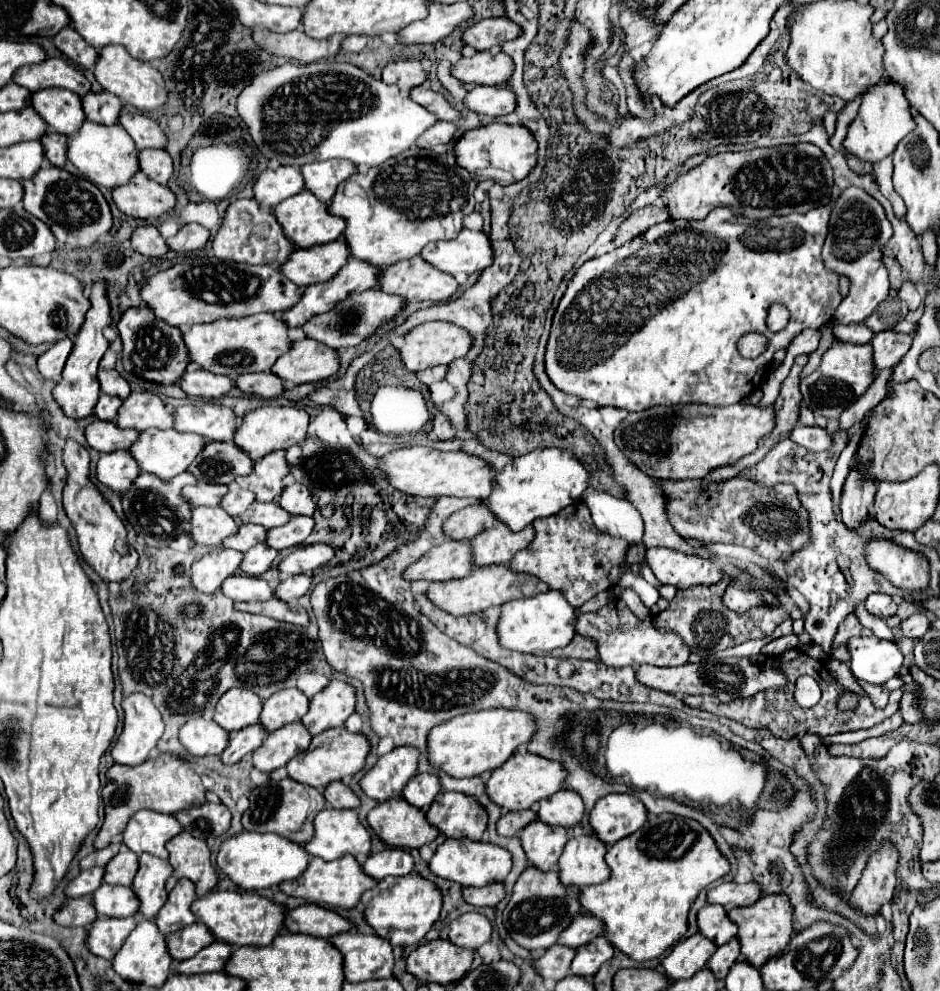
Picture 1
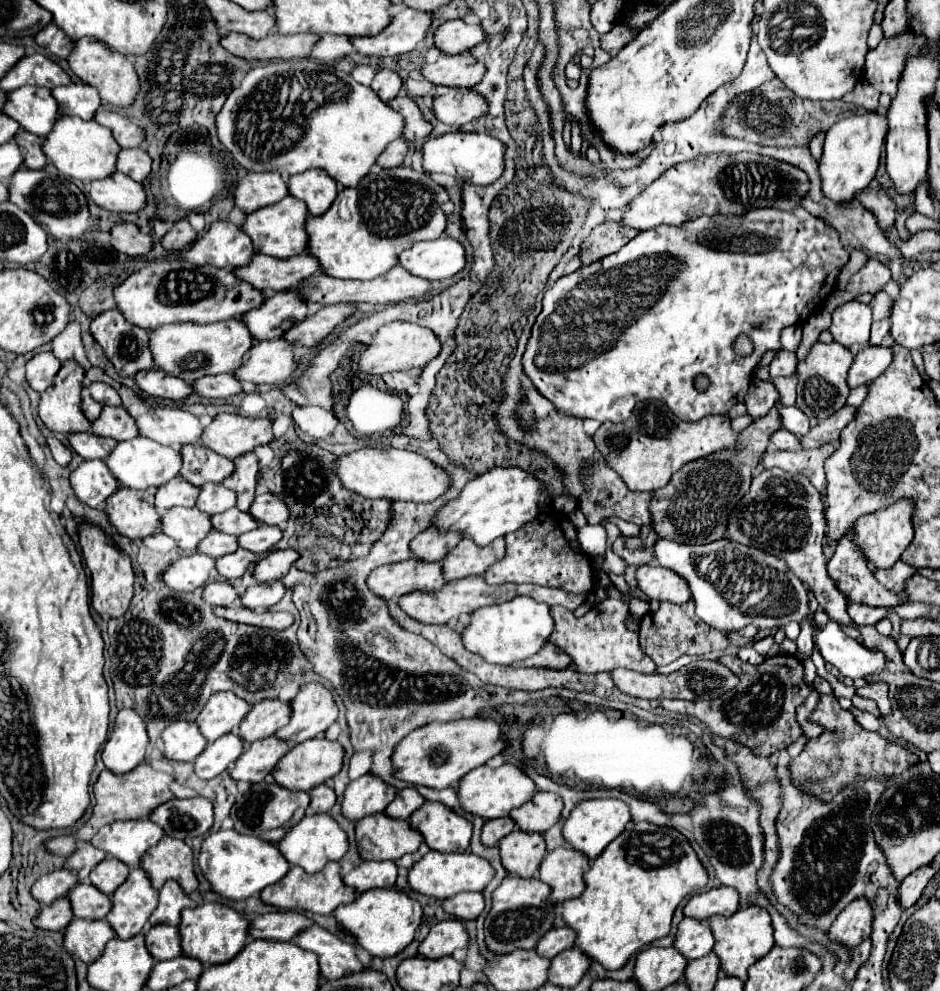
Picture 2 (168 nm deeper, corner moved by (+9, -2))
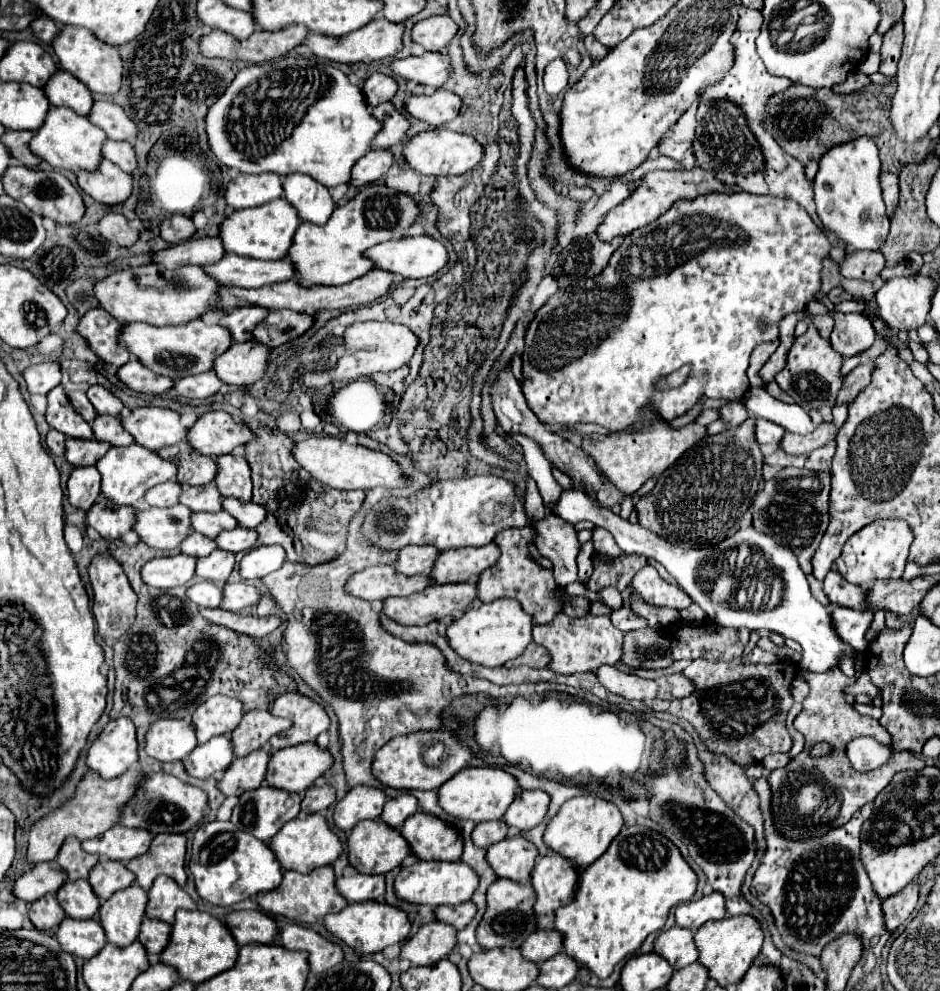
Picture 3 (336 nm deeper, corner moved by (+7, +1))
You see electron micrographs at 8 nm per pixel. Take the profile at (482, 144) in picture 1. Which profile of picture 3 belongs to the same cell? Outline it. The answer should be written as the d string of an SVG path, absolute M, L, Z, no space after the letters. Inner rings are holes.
M432 129L412 137L404 147L404 157L412 169L424 175L462 175L480 165L480 161L484 159L484 147L472 135L454 133L448 129Z

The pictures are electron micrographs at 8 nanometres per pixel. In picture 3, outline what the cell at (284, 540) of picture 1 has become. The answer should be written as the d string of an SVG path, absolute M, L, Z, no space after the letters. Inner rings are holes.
M236 527L236 529L232 529L228 533L220 533L216 537L220 549L228 549L234 553L252 549L256 545L256 539L258 539L256 529L246 529L246 527Z

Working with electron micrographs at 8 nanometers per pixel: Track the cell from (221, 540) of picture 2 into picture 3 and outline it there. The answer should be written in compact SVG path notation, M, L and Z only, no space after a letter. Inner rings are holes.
M192 533L192 537L188 537L188 541L184 541L184 545L180 545L180 551L192 557L202 557L208 555L216 549L216 539L210 539L202 533Z

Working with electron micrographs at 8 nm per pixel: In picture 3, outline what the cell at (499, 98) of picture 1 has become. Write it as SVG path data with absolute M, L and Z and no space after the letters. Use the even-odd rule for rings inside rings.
M438 89L434 95L412 95L406 99L406 111L432 127L452 121L460 113L460 107L460 97L446 89Z

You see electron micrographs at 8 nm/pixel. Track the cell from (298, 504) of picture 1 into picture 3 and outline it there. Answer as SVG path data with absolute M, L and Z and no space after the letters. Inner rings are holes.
M224 499L224 511L232 513L236 521L240 521L240 527L258 527L268 517L268 509L258 503L242 503L236 499Z

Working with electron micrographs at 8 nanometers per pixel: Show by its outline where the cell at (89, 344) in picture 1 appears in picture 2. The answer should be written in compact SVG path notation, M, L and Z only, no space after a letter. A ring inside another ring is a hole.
M72 360L66 362L56 374L52 386L40 394L38 414L48 430L60 434L88 432L90 422L80 410L84 370Z

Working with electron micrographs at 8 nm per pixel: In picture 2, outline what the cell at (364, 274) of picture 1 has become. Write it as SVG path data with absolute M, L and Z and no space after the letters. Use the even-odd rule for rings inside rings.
M284 290L266 298L260 308L246 312L242 322L250 328L250 336L254 336L254 340L274 340L280 338L290 324L300 322L308 310L310 308L300 300L296 290Z

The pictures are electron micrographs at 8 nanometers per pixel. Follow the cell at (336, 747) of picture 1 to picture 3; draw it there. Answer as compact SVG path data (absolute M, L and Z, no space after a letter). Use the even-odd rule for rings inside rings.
M316 743L296 745L272 753L266 781L272 787L302 793L332 765L334 757L328 749L320 749Z

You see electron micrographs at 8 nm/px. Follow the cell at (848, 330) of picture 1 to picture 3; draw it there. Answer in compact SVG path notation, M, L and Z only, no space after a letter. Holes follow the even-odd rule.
M816 315L816 317L812 319L812 323L816 325L816 329L820 331L820 335L822 335L824 339L830 337L830 333L832 333L832 325L834 325L834 321L832 321L830 315Z

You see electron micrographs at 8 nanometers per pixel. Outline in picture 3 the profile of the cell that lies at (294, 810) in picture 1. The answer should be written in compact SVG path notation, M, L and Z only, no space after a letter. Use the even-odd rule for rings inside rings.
M264 785L264 787L252 789L252 791L246 791L240 795L240 799L232 811L232 823L240 831L246 831L246 833L254 835L256 839L268 843L282 829L282 825L286 821L294 819L300 813L300 803L302 803L302 795Z

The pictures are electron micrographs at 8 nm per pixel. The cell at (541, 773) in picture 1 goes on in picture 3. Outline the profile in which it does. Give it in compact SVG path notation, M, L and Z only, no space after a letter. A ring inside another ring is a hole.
M466 767L456 777L448 779L440 787L440 805L442 809L458 819L472 819L476 823L480 821L492 821L502 819L508 805L516 799L520 785L514 775L510 775L504 769L496 767Z

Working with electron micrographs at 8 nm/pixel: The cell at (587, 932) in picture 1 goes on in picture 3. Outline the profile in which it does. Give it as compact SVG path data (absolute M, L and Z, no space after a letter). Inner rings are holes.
M536 929L520 947L524 957L534 963L544 963L546 959L558 955L564 945L564 935L558 929Z

